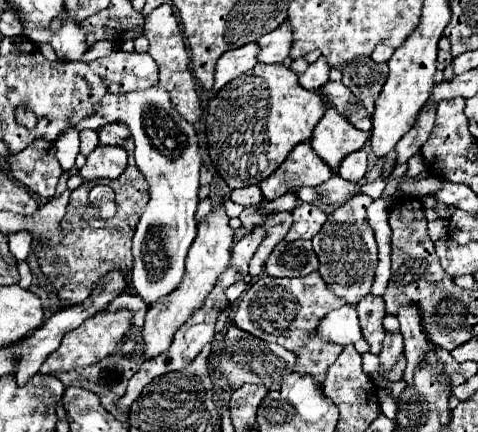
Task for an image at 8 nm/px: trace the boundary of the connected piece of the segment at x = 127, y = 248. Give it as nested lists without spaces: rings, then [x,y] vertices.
[[[111,123],[111,125],[105,125],[99,129],[101,145],[120,145],[129,155],[129,165],[117,179],[99,181],[99,183],[109,185],[117,195],[115,197],[115,201],[117,201],[115,217],[107,219],[107,221],[103,221],[99,217],[99,211],[93,209],[87,199],[91,187],[97,185],[97,181],[83,183],[79,189],[75,189],[71,193],[67,213],[63,217],[63,243],[59,243],[59,247],[53,247],[53,249],[45,249],[45,247],[35,249],[39,255],[39,265],[41,265],[43,273],[51,279],[51,283],[55,285],[55,289],[59,293],[59,299],[65,301],[67,305],[69,303],[81,305],[83,301],[87,301],[91,297],[91,291],[95,287],[99,287],[99,283],[111,271],[121,271],[123,275],[131,277],[131,263],[133,263],[131,239],[133,239],[133,231],[139,221],[139,215],[143,215],[150,196],[147,179],[143,177],[143,173],[135,167],[135,163],[131,159],[134,152],[134,141],[129,135],[131,135],[129,127],[125,127],[123,123]]]

